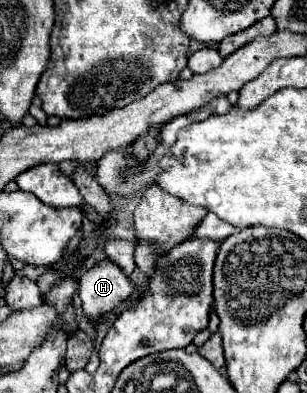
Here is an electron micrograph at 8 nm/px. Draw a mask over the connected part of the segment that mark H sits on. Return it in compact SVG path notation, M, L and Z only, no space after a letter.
M104 259L80 277L82 309L88 317L98 317L124 301L132 289L130 277L114 261Z

